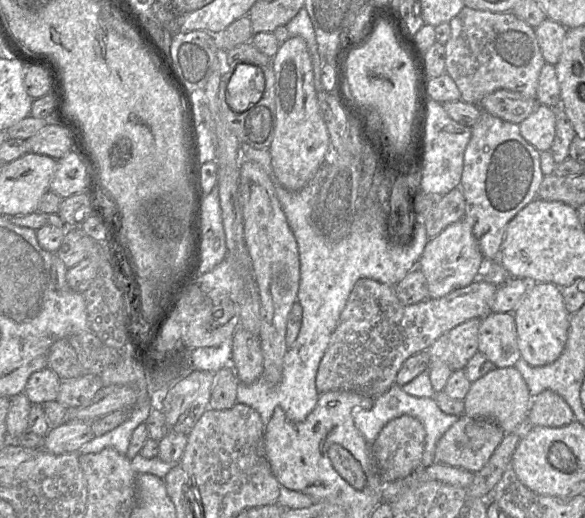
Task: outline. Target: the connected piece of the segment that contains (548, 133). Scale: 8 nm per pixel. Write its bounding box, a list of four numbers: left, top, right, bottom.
[519,104,555,152]

